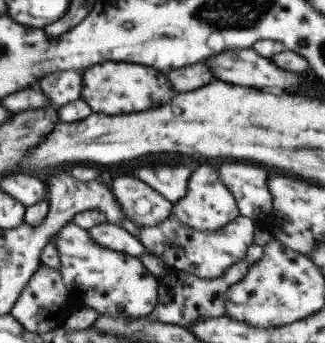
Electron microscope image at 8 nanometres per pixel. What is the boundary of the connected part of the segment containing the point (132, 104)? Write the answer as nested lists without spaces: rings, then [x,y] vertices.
[[[105,62],[84,71],[81,98],[93,114],[138,114],[154,107],[164,106],[176,93],[170,87],[164,71],[136,63]]]

